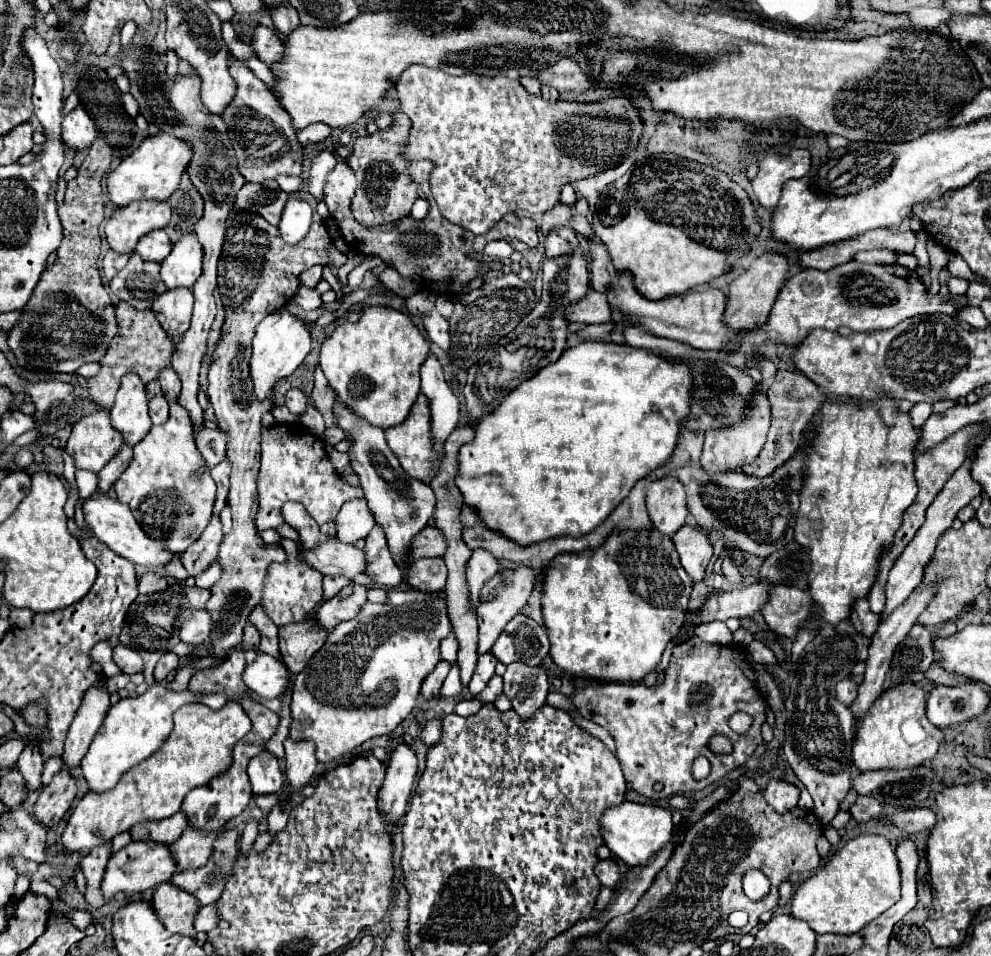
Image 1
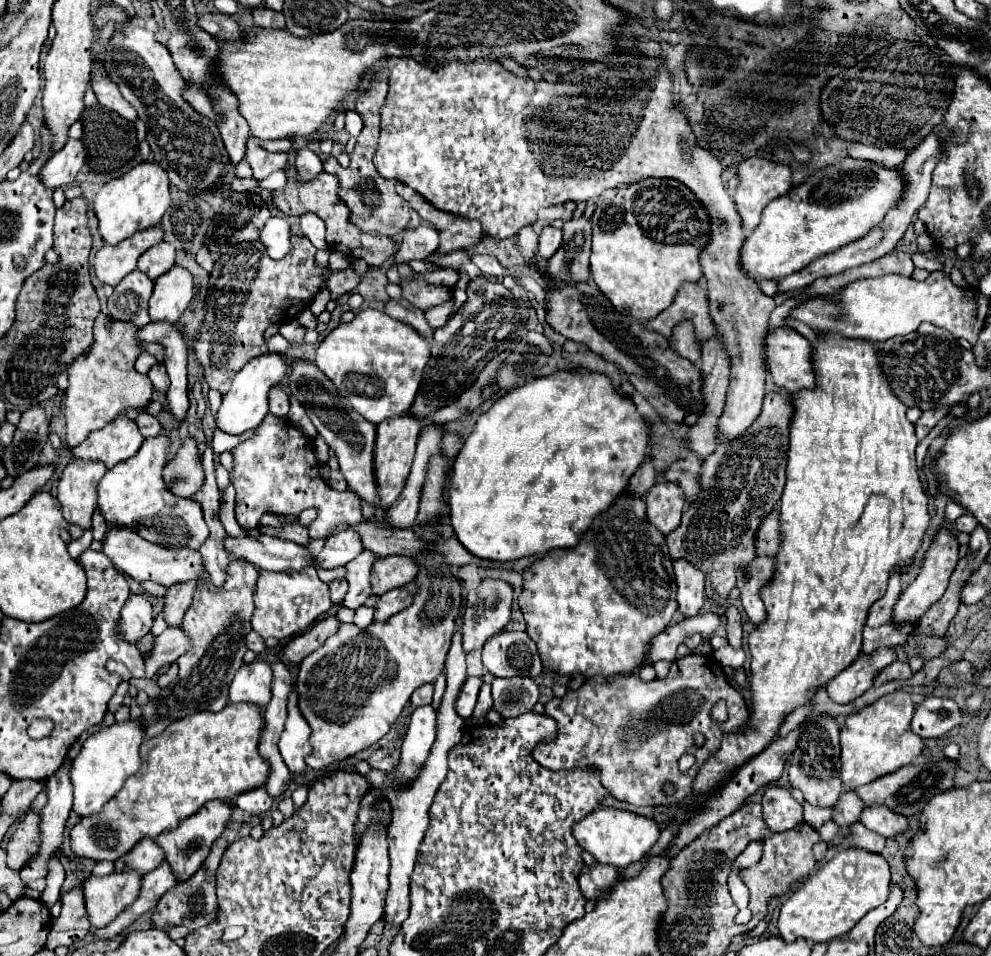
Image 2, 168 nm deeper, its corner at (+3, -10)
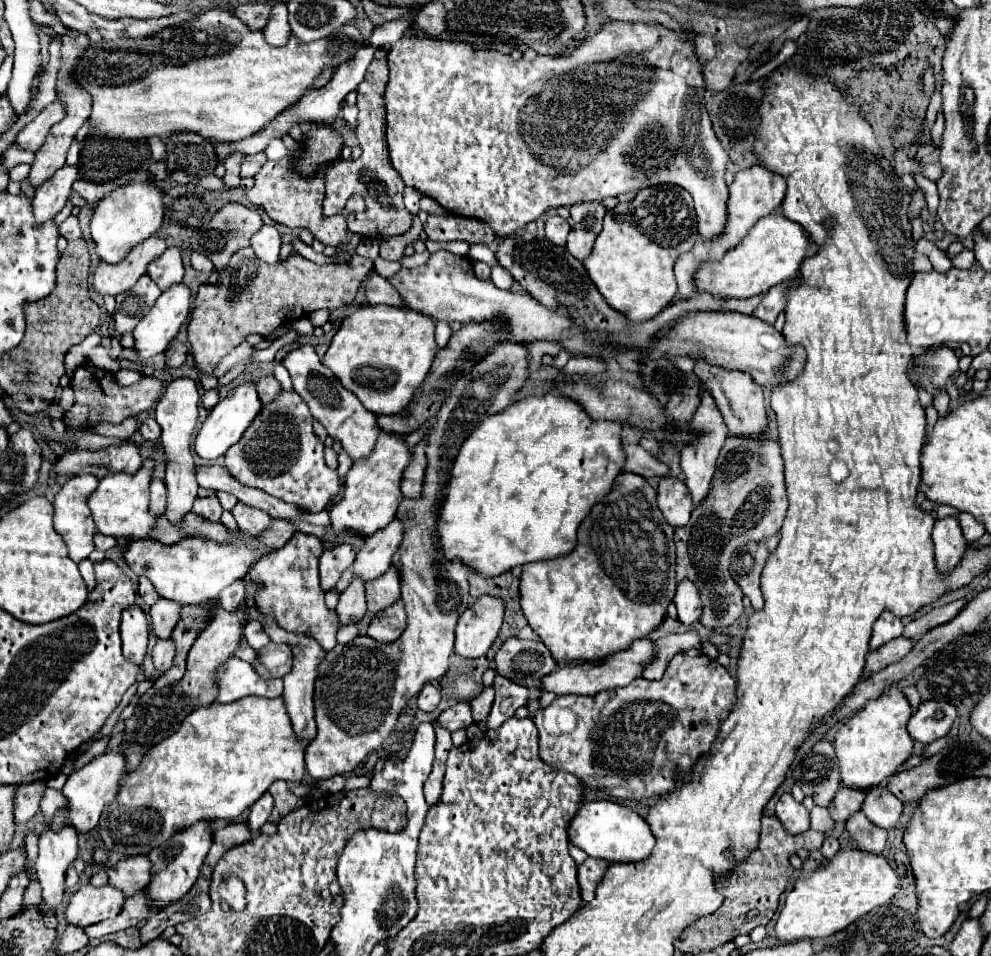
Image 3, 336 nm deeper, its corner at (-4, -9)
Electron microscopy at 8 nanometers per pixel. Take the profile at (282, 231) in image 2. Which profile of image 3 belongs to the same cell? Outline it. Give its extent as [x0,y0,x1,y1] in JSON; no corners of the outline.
[250,226,282,264]

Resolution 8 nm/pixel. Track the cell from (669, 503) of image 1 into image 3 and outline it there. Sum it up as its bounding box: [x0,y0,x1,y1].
[658,478,692,526]

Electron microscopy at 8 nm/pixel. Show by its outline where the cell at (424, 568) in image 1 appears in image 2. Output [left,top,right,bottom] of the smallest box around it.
[375,581,417,621]

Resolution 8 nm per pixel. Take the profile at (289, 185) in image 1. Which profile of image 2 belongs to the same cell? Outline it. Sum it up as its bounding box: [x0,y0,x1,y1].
[231,178,259,192]

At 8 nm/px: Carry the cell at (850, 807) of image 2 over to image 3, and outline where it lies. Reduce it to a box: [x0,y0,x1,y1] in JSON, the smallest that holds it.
[828,686,914,822]

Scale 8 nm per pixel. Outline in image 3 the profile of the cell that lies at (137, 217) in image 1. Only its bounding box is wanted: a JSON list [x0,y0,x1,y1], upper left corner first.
[92,236,166,296]

